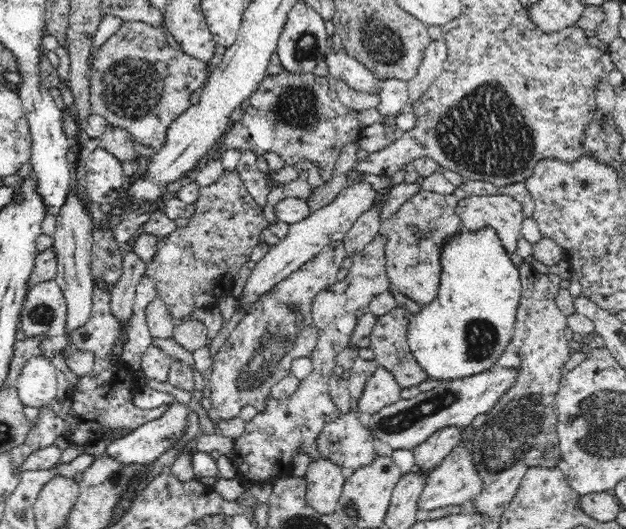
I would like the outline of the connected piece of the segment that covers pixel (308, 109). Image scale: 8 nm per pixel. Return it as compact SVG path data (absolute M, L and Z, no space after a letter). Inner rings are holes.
M283 70L281 74L274 77L266 76L256 90L251 92L250 104L244 110L241 119L238 122L230 124L228 130L223 134L223 139L212 150L202 157L192 171L188 171L182 178L182 182L195 182L194 172L206 166L211 160L222 160L224 151L236 150L239 153L252 151L256 157L266 155L269 152L275 152L285 160L285 164L296 164L302 158L316 160L324 168L322 176L324 180L330 181L334 178L334 166L342 146L346 142L357 141L361 134L360 120L358 111L347 107L338 99L336 89L332 86L331 77L322 78L313 74L296 75Z

